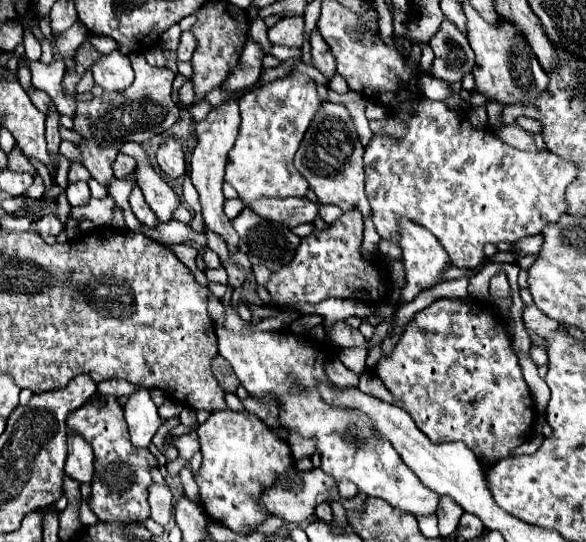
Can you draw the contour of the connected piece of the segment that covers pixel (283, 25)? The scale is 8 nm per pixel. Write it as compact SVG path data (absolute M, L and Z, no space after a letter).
M283 17L277 25L269 29L269 41L285 47L303 47L305 41L305 21L303 17Z

